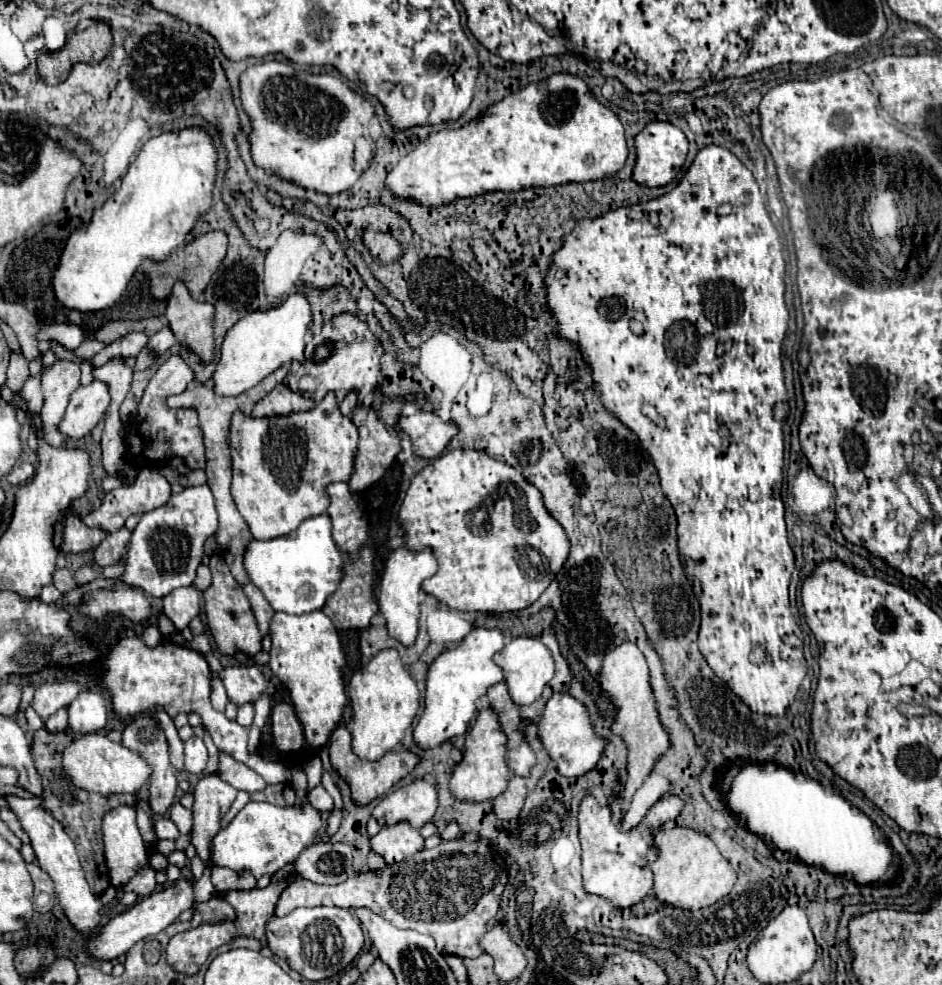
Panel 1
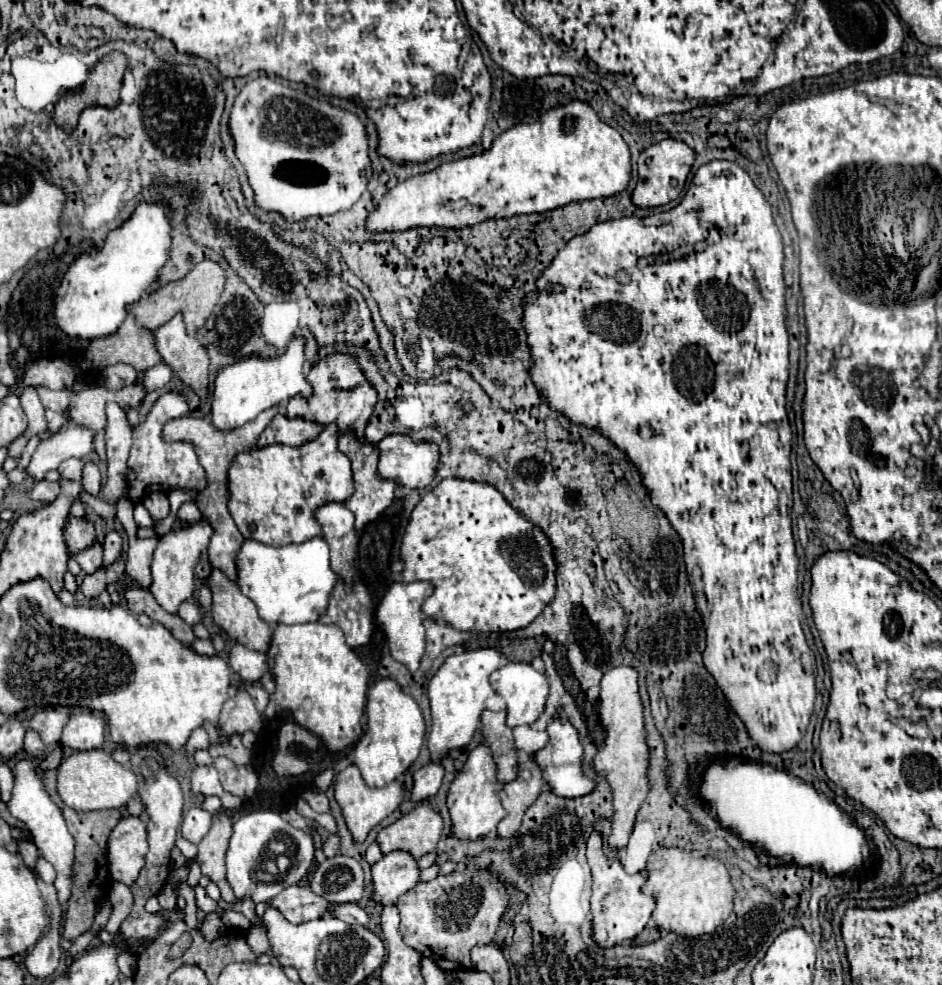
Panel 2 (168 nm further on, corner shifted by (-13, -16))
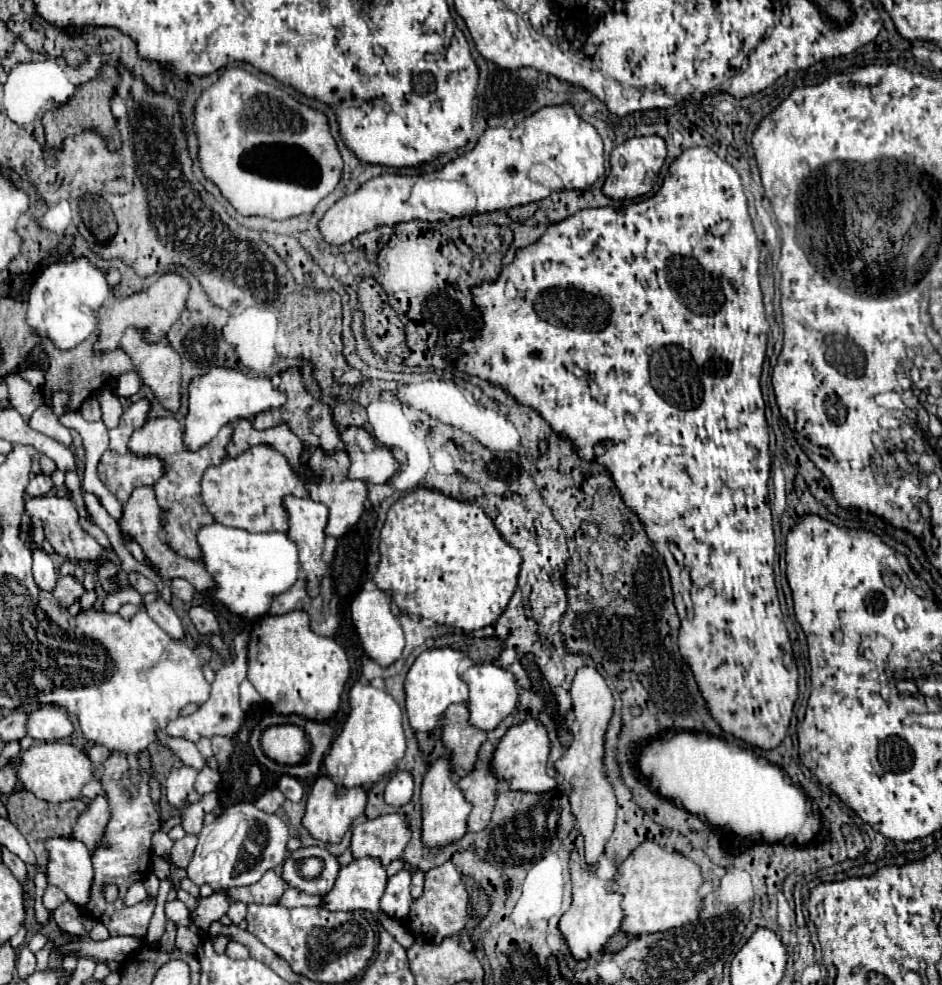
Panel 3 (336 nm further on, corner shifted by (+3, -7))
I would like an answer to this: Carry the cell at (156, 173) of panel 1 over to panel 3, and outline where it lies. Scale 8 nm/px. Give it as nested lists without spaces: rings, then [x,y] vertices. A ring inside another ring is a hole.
[[[88,259],[62,261],[46,267],[30,289],[28,297],[28,325],[38,337],[46,337],[56,349],[68,351],[80,345],[96,329],[96,313],[110,297],[106,273],[96,269]]]

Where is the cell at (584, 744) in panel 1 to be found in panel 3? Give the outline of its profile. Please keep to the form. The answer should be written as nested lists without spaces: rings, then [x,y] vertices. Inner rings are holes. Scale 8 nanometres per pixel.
[[[524,721],[518,725],[512,725],[506,735],[500,739],[496,745],[496,751],[492,755],[492,775],[496,779],[506,781],[510,789],[514,791],[530,791],[530,793],[540,793],[540,791],[552,791],[556,789],[554,777],[546,775],[546,761],[550,753],[550,741],[544,725],[540,721]]]

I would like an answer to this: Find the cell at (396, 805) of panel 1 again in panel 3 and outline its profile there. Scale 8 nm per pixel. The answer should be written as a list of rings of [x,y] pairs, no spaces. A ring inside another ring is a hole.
[[[400,813],[380,815],[352,829],[350,851],[354,859],[372,857],[380,859],[380,863],[386,867],[394,859],[400,859],[408,839],[410,831],[404,815]]]

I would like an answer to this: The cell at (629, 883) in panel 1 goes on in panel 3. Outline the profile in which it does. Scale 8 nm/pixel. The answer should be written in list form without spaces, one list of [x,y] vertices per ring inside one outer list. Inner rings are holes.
[[[574,851],[570,857],[570,871],[572,871],[572,905],[562,915],[558,929],[564,935],[564,941],[574,959],[588,959],[598,953],[606,941],[618,931],[622,921],[622,895],[612,893],[612,881],[602,881],[596,877],[594,871],[582,869],[582,861]]]

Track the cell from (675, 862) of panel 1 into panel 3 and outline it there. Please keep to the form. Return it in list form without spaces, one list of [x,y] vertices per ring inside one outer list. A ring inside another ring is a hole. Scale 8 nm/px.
[[[656,843],[638,845],[620,865],[614,877],[614,891],[620,893],[622,899],[622,933],[628,937],[640,933],[656,933],[672,927],[682,927],[694,921],[700,913],[698,887],[702,885],[700,867],[686,859],[680,853],[664,851]]]

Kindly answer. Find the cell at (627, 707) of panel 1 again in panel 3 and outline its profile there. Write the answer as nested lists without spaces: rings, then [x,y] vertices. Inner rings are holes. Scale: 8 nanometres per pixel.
[[[582,667],[578,669],[574,683],[572,683],[572,711],[574,711],[574,723],[572,723],[572,743],[566,749],[566,753],[554,763],[556,771],[570,783],[572,791],[568,795],[572,815],[576,819],[576,829],[584,837],[584,859],[588,865],[594,865],[600,855],[604,853],[606,841],[612,835],[614,819],[616,819],[616,797],[606,781],[604,769],[602,769],[602,757],[604,757],[604,733],[608,727],[608,721],[612,717],[614,699],[600,677],[600,673],[594,667]]]

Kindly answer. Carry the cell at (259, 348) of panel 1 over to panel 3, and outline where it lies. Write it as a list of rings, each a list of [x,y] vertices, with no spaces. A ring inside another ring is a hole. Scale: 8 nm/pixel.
[[[212,367],[206,375],[192,379],[188,387],[188,415],[184,421],[184,447],[198,451],[216,437],[220,427],[236,419],[254,419],[258,413],[278,409],[286,403],[286,395],[276,391],[268,377],[250,377],[238,369]]]

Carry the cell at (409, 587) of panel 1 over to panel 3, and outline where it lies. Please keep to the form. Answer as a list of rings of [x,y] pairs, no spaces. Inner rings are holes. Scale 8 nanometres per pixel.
[[[380,589],[362,591],[352,601],[350,613],[352,613],[352,623],[356,627],[362,649],[372,661],[376,661],[380,667],[388,667],[400,659],[402,649],[404,649],[404,633],[402,633],[398,619],[394,617],[394,613],[390,609],[390,597],[384,591],[380,591]]]

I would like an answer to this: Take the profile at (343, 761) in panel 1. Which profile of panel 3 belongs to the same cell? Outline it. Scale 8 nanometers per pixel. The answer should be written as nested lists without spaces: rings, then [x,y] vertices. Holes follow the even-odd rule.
[[[318,777],[308,799],[306,799],[306,811],[302,817],[302,825],[310,831],[310,835],[318,841],[324,843],[340,843],[344,833],[350,829],[352,821],[364,813],[366,807],[366,791],[362,787],[352,787],[352,789],[340,789],[332,783],[328,777]]]

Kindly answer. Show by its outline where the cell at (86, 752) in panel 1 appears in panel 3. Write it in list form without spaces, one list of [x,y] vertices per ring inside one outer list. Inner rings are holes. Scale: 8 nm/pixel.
[[[52,741],[52,743],[38,743],[30,749],[22,751],[18,757],[18,783],[32,791],[38,799],[44,799],[48,803],[62,803],[68,799],[76,799],[82,791],[82,785],[92,779],[94,765],[86,757],[84,751],[78,751],[76,747],[64,743],[64,741]]]

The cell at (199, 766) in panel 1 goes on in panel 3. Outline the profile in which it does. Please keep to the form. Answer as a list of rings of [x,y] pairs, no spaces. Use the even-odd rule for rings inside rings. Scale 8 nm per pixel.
[[[192,767],[172,769],[172,773],[168,775],[168,781],[166,781],[166,799],[172,807],[180,809],[182,805],[186,805],[186,797],[194,789],[192,783],[194,783],[196,775],[198,775],[198,771]]]

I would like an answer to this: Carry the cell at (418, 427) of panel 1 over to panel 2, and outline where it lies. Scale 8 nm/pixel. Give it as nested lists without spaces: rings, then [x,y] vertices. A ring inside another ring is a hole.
[[[392,434],[380,440],[378,448],[380,448],[378,474],[382,478],[394,480],[408,488],[426,488],[436,478],[438,462],[440,462],[440,446],[436,442],[412,440],[410,436],[404,436],[404,434]]]

